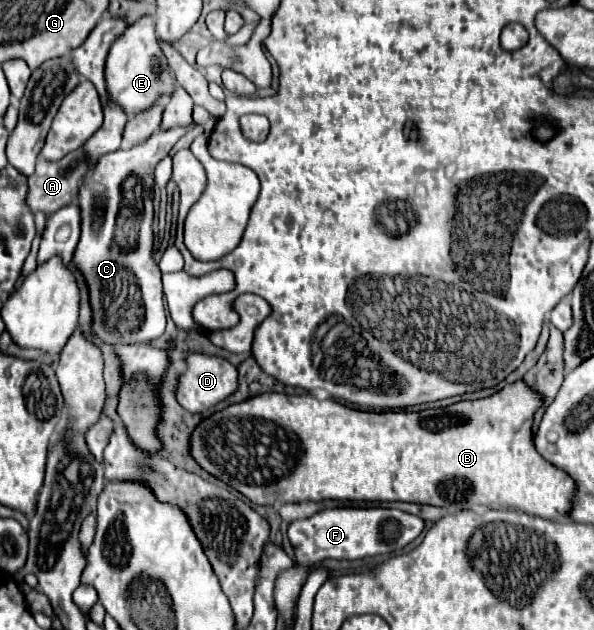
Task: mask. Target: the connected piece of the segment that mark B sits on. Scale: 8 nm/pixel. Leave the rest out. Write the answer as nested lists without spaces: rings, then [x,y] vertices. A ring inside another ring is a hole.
[[[523,380],[507,384],[499,392],[495,392],[493,396],[487,396],[487,398],[465,400],[465,402],[457,402],[447,408],[423,410],[423,412],[365,412],[365,410],[347,408],[335,400],[317,400],[309,394],[287,396],[287,394],[271,392],[271,394],[261,394],[261,396],[249,398],[241,404],[233,404],[233,406],[225,408],[223,412],[203,420],[203,424],[199,424],[191,436],[191,454],[197,464],[201,464],[207,472],[211,472],[215,478],[223,480],[225,484],[229,482],[235,490],[239,490],[243,496],[253,500],[253,504],[267,504],[275,498],[279,498],[281,502],[305,502],[305,500],[321,500],[321,498],[359,500],[359,502],[363,502],[363,500],[369,500],[369,502],[401,500],[401,502],[441,506],[441,508],[447,508],[449,514],[455,514],[459,510],[467,510],[473,506],[489,506],[489,504],[497,502],[497,504],[505,504],[509,508],[517,508],[519,512],[525,512],[525,514],[535,514],[535,516],[551,518],[551,520],[563,520],[563,518],[567,520],[569,512],[573,508],[575,482],[567,472],[563,472],[561,468],[557,468],[549,460],[545,460],[533,444],[533,414],[541,406],[543,406],[543,396],[537,390],[533,390],[531,386],[527,386]],[[271,492],[275,494],[275,498],[269,496]]]

